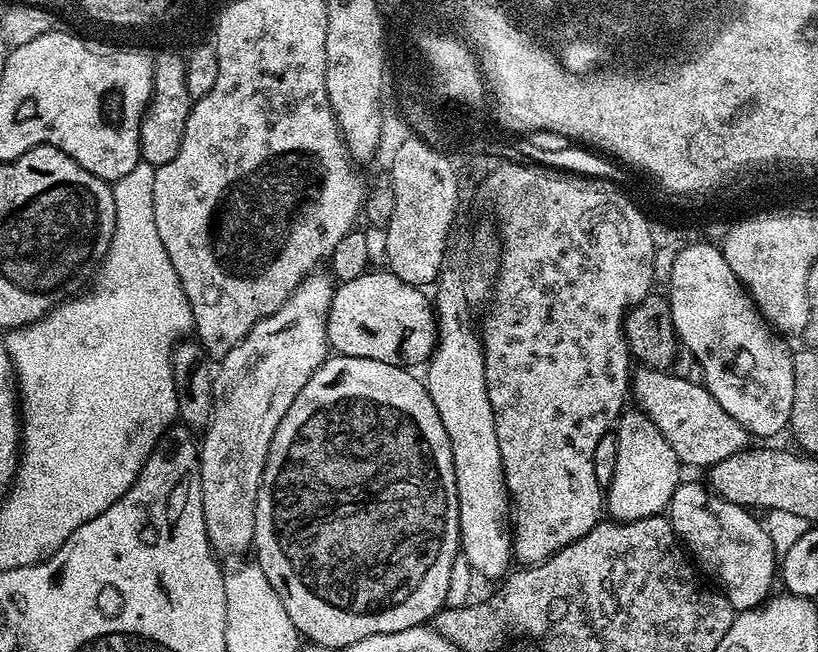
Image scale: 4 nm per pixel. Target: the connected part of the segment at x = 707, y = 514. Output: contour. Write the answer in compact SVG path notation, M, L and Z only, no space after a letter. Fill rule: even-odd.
M681 482L670 498L666 515L699 571L705 577L713 576L717 585L725 584L720 586L732 607L737 612L757 608L773 591L772 580L774 584L778 576L778 548L776 552L769 529L756 521L749 509L726 502L711 488L700 484Z

